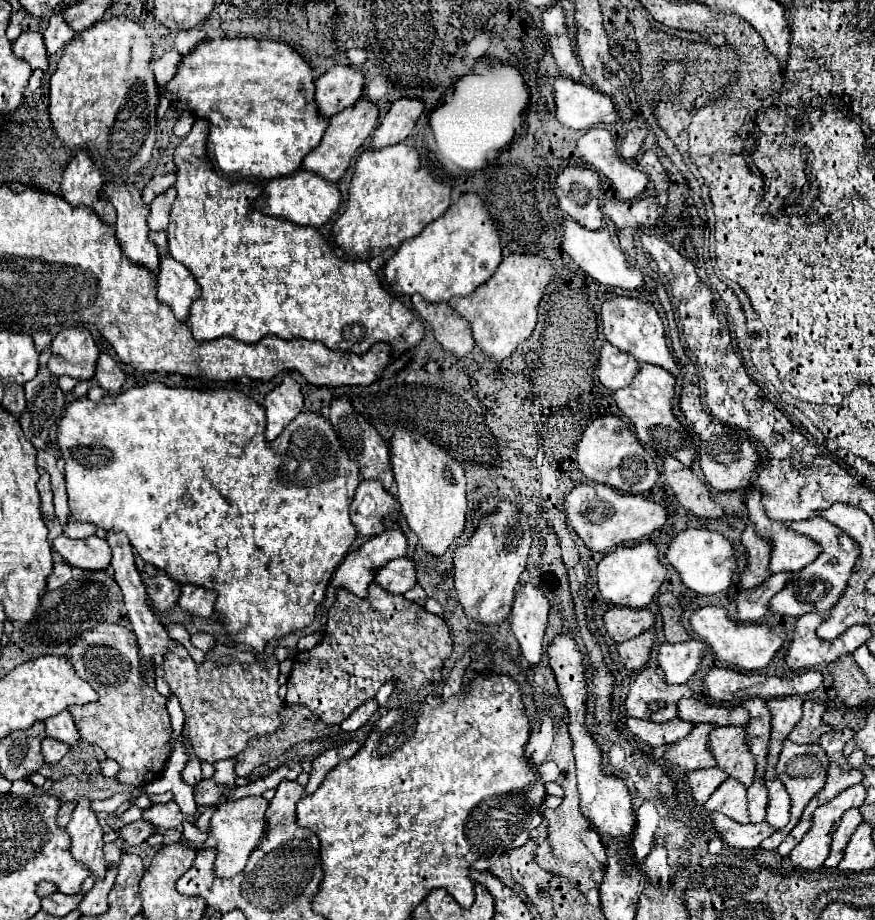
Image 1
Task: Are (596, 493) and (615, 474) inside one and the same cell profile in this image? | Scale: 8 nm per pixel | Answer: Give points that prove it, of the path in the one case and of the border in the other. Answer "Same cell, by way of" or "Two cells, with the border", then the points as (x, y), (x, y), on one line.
Two cells, with the border (591, 483), (607, 484), (608, 486), (611, 486), (612, 488), (615, 488), (617, 491), (623, 493), (645, 495)

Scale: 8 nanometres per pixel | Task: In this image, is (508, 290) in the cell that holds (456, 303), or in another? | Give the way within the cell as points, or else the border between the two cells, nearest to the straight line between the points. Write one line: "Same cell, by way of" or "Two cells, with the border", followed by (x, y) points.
Same cell, by way of (485, 306)

